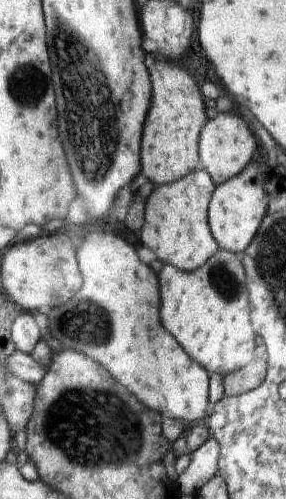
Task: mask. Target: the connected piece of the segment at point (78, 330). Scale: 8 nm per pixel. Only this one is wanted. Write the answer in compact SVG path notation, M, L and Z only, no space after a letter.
M91 233L79 247L79 265L83 265L83 293L61 305L59 309L52 308L48 313L49 325L46 333L65 349L87 353L87 357L95 357L95 361L103 361L107 371L119 379L119 383L133 393L147 409L157 411L163 418L169 418L185 423L195 423L206 419L209 408L210 374L197 365L171 337L159 319L159 283L157 275L139 261L135 249L123 241L123 237L115 237L111 233Z

